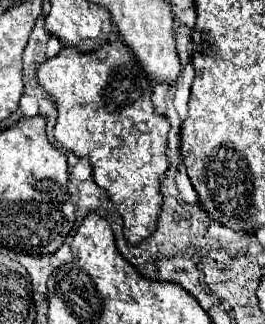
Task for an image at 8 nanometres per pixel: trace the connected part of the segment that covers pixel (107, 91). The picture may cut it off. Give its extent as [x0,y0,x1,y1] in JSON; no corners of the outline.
[37,38,171,244]

